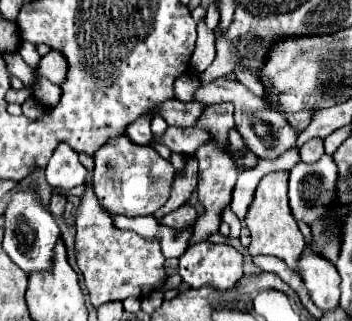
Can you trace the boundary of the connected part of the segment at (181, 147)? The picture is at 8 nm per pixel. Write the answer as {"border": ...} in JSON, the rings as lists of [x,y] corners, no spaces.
{"border":[[[169,126],[167,132],[161,138],[155,138],[155,140],[163,142],[171,152],[193,156],[199,146],[211,142],[211,136],[205,128],[199,128],[199,126],[193,126],[193,128],[173,128],[173,126]]]}

